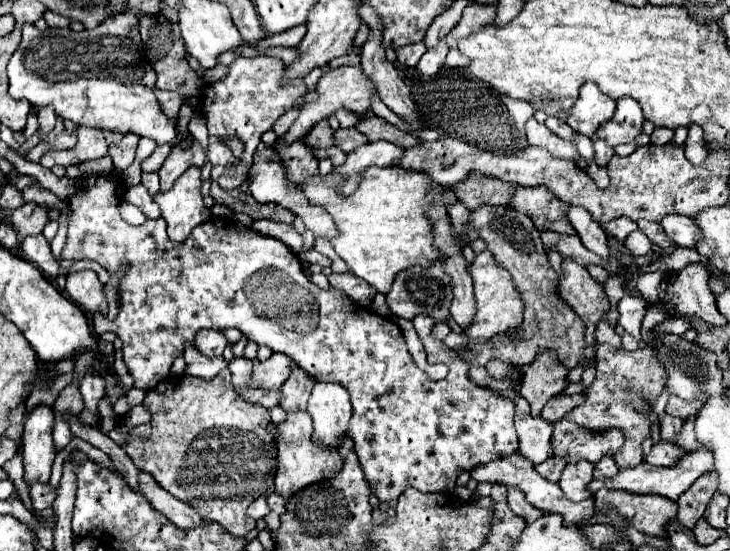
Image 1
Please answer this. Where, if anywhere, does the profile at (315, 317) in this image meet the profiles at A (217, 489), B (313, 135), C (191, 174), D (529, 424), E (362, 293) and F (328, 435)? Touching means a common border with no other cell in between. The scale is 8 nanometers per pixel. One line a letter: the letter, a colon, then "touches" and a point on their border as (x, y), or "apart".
A: touches (159, 383)
B: apart
C: touches (189, 231)
D: touches (514, 426)
E: touches (349, 297)
F: touches (349, 399)

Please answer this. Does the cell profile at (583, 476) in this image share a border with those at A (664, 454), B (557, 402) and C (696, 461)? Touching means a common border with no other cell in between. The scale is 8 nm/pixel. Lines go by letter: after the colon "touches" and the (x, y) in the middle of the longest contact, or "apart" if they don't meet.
A: apart
B: apart
C: touches (587, 489)

